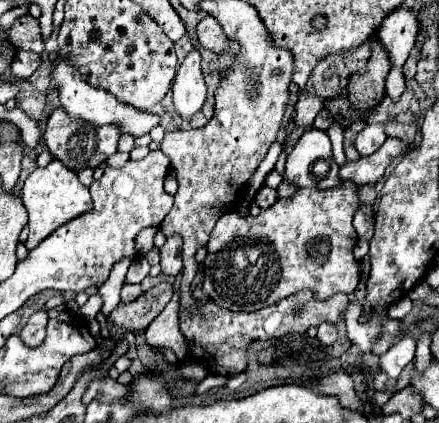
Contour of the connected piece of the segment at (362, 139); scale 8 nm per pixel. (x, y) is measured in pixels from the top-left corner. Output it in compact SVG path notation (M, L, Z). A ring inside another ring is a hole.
M369 124L363 132L359 132L353 140L357 152L363 156L363 154L373 154L387 138L385 134L385 126L387 124Z

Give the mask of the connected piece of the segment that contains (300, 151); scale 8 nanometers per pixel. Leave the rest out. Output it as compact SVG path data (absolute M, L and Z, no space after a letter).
M307 130L297 144L293 146L291 154L287 156L287 164L285 164L285 172L283 172L283 180L291 182L297 188L333 188L337 184L341 184L341 178L337 176L337 168L339 164L333 158L331 152L331 142L329 136L323 130Z

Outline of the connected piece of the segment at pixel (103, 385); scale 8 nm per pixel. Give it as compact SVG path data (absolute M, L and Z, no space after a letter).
M109 376L107 378L97 378L89 384L89 388L85 390L81 402L87 406L91 400L101 398L101 396L107 396L107 402L111 402L111 400L117 400L117 398L125 396L125 392L127 392L127 388L123 384L119 384L117 380L113 380L113 378L109 378Z

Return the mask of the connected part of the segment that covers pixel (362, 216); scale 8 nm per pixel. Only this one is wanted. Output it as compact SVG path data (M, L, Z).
M363 204L357 208L357 214L353 218L353 226L357 230L359 240L371 242L371 238L373 238L373 216L371 216L369 204Z

